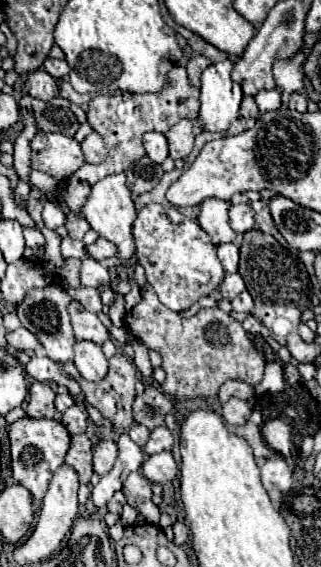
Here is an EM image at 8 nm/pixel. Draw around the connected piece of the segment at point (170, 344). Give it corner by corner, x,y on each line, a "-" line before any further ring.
147,286
141,294
141,302
125,316
125,326
149,350
161,354
163,370
167,374
167,380
161,384
165,394
177,398
215,396
227,380
243,380
257,386
263,378
265,358
255,350
241,322
233,320
217,306
203,308
191,318
181,318
177,312
163,306
155,292
151,292
151,286

